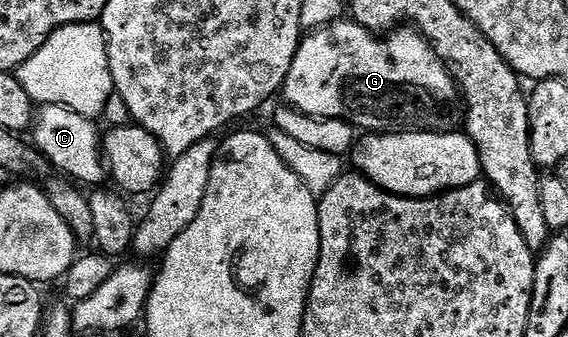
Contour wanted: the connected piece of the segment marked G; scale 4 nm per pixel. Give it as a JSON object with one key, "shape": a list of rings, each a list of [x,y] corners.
{"shape":[[[340,18],[334,24],[308,31],[299,41],[299,49],[293,58],[293,66],[289,66],[281,96],[301,114],[344,120],[367,134],[441,132],[448,125],[458,125],[455,123],[461,120],[460,113],[458,116],[451,112],[455,103],[458,105],[461,100],[459,85],[422,32],[410,26],[400,26],[382,36],[363,28],[350,18]]]}

